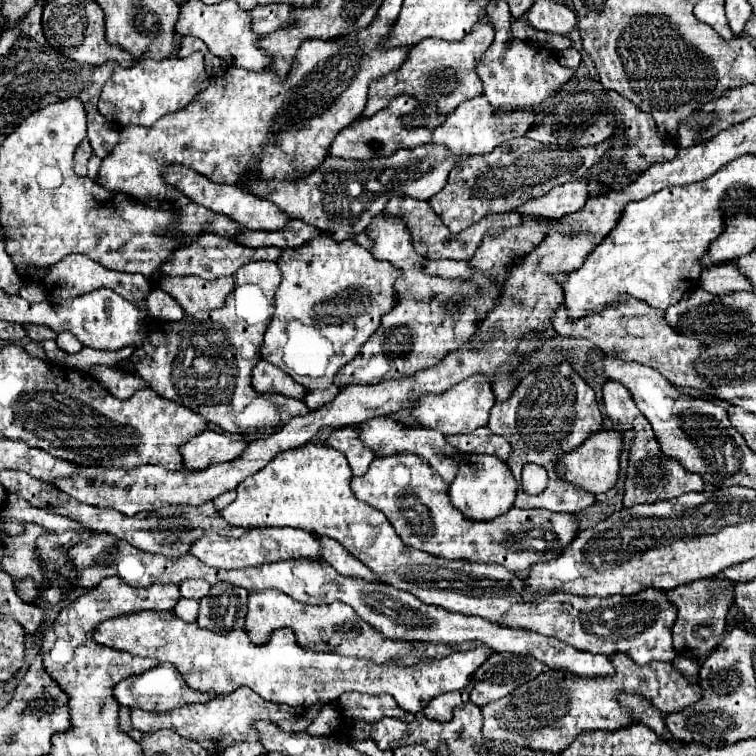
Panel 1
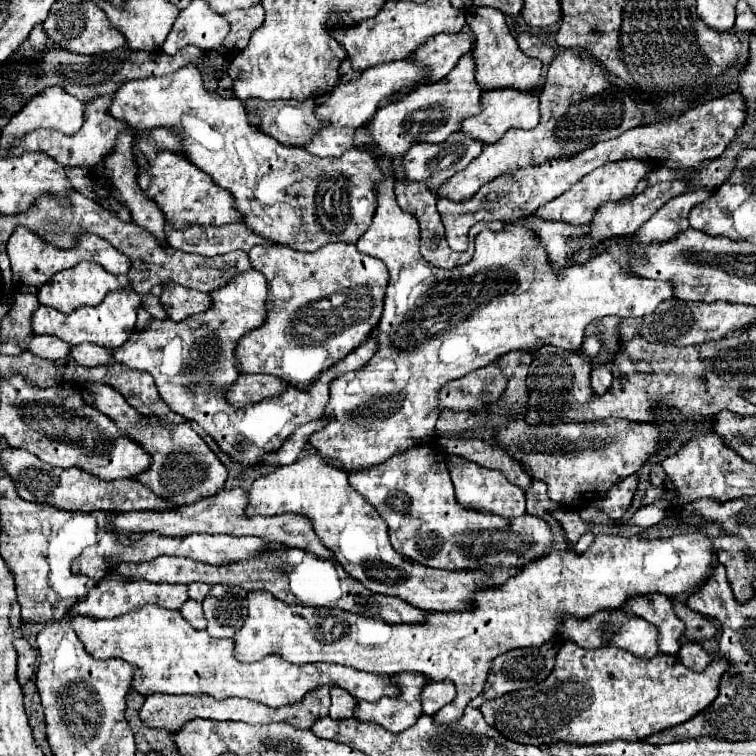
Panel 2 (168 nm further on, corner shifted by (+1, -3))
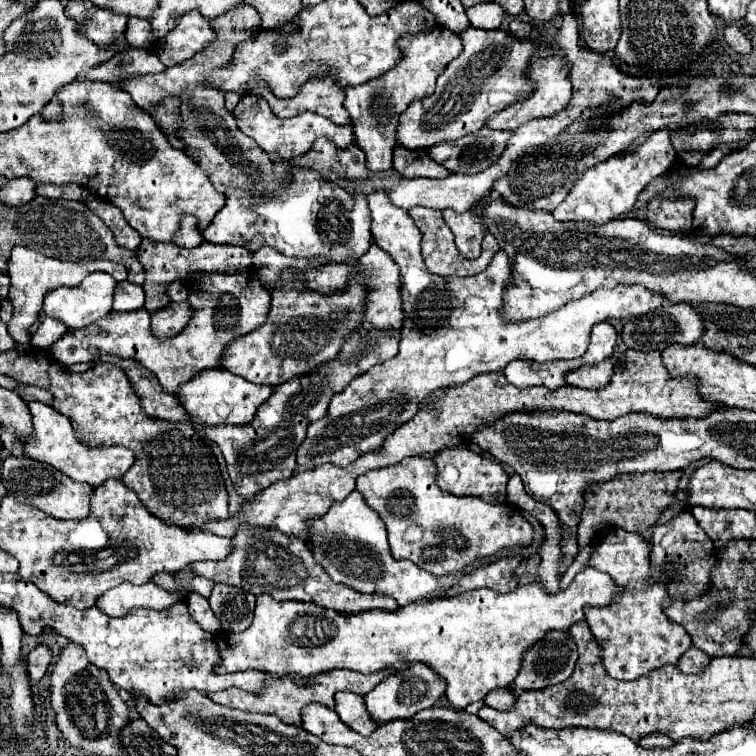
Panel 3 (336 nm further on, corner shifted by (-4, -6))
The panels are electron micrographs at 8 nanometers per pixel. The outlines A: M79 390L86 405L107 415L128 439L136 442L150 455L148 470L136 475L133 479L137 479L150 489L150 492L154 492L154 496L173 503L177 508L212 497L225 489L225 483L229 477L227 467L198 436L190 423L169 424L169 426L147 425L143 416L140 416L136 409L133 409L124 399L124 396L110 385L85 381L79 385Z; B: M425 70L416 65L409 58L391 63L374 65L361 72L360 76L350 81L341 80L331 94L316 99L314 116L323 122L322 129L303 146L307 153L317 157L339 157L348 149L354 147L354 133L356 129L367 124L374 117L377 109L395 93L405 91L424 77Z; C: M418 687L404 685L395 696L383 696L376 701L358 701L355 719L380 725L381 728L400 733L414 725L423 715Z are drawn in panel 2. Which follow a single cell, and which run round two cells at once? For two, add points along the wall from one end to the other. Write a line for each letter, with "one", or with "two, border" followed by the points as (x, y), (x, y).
A: one
B: one
C: one

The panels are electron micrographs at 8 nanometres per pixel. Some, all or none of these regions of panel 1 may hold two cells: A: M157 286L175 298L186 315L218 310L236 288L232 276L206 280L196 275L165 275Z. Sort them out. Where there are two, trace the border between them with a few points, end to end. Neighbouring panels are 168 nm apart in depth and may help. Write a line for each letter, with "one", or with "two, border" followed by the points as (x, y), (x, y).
A: one

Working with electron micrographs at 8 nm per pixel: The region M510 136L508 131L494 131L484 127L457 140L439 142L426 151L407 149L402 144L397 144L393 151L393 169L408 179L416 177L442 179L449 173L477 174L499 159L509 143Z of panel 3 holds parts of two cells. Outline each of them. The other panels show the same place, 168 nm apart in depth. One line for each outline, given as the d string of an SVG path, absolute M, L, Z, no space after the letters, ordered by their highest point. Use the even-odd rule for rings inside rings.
M484 127L457 140L439 142L426 153L450 173L477 174L499 159L510 136L508 131L494 131Z
M402 144L395 145L393 169L408 179L416 177L442 179L450 173L444 166L431 160L426 151L407 149Z

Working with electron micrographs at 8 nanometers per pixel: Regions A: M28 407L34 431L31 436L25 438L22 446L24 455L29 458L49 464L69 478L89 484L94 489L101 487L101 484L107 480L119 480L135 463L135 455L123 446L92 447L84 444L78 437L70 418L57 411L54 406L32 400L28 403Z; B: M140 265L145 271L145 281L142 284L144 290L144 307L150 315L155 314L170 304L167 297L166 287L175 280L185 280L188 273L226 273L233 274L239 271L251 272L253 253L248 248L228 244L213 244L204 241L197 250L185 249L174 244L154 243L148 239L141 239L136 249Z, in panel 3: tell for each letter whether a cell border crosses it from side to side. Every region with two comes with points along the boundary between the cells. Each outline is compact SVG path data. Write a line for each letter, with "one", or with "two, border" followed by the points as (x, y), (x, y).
A: one
B: one

